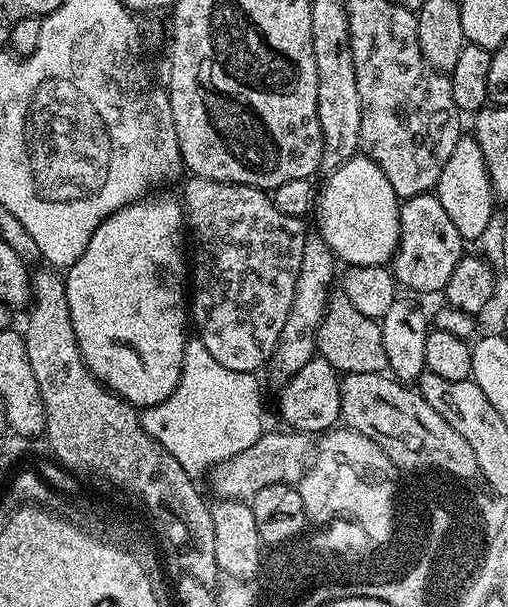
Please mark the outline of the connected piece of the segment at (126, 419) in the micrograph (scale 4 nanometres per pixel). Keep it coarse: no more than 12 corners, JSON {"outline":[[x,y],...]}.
{"outline":[[65,279],[30,281],[24,335],[63,468],[138,488],[178,556],[200,558],[211,505],[88,370]]}

